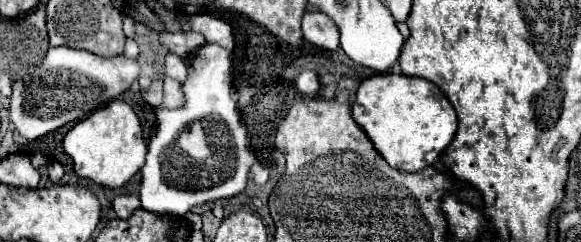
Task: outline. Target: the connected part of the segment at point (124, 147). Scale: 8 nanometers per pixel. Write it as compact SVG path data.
M112 100L88 118L76 122L72 130L68 130L64 136L64 150L72 158L74 172L80 178L90 178L96 184L108 188L120 188L142 168L146 156L146 140L142 124L132 106L124 100Z

